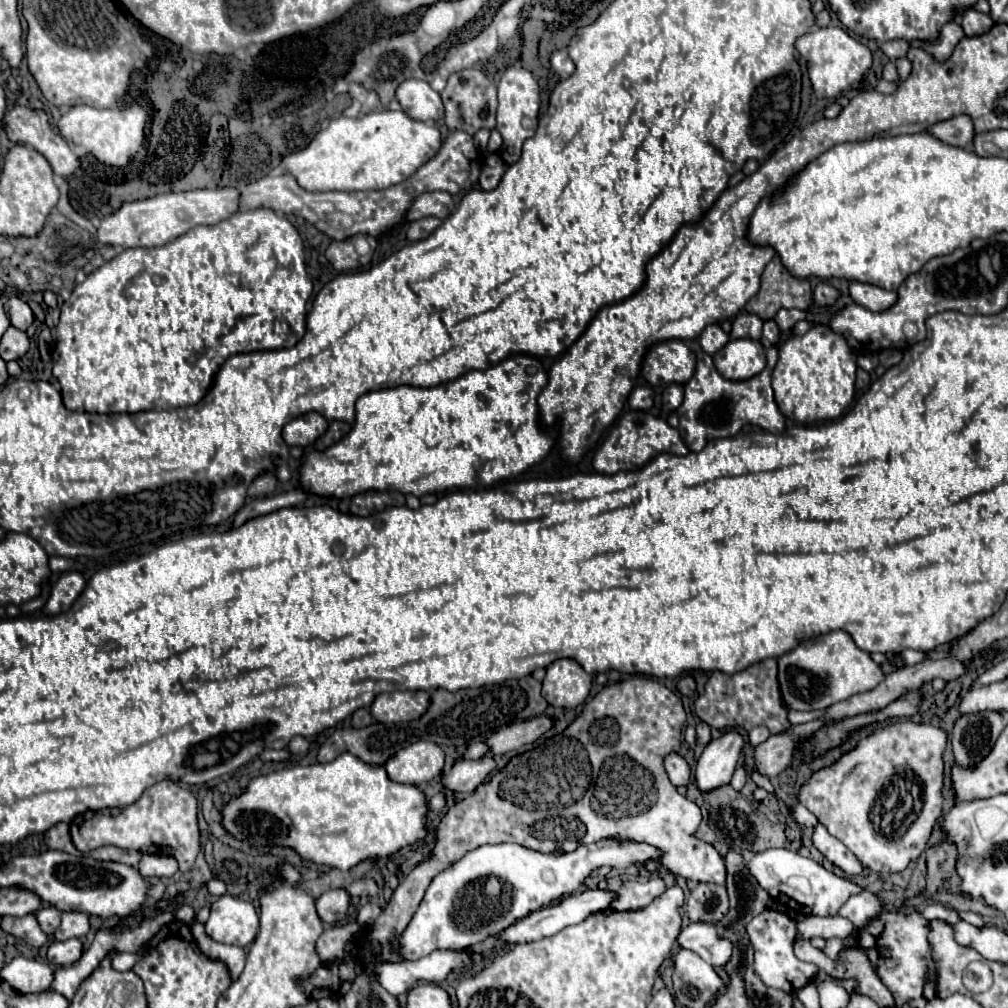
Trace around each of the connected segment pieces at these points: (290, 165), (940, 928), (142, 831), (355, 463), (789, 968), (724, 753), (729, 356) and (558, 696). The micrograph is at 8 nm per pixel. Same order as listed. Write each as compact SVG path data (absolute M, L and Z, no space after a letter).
M384 109L358 119L334 117L306 149L290 153L282 163L310 191L380 191L410 177L440 147L442 137L436 125L414 121L404 111Z
M944 919L930 921L928 943L932 947L932 961L938 971L936 995L946 999L954 993L968 995L962 985L962 971L970 961L984 961L982 955L972 947L962 947L954 939L954 927Z
M164 779L118 815L101 811L86 811L70 823L70 835L78 851L86 853L102 845L116 845L120 849L136 849L140 853L172 855L180 863L180 871L188 871L200 851L200 833L196 821L196 797L178 783Z
M512 355L504 361L500 361L498 365L484 369L484 371L468 371L466 375L436 385L436 387L412 387L412 385L400 385L400 387L392 387L392 389L380 389L380 391L372 391L372 393L364 393L358 401L356 401L356 423L354 429L336 445L332 445L330 449L318 453L312 451L306 457L306 463L300 469L300 483L302 489L316 493L316 495L326 495L326 497L352 497L358 493L366 493L370 489L378 489L378 491L400 491L400 493L412 493L416 497L422 497L428 491L450 491L450 489L484 489L494 485L500 479L508 479L508 477L516 477L520 475L524 469L532 467L534 463L542 461L552 447L556 445L558 437L560 437L560 425L552 425L552 427L542 427L540 423L540 411L538 411L538 395L540 391L546 387L548 383L548 373L544 369L544 363L540 357L532 357L532 355Z
M764 909L760 915L756 915L746 925L746 933L748 933L750 945L754 949L752 967L754 967L756 975L764 981L764 985L796 993L798 989L802 989L804 985L808 985L814 979L818 967L814 963L800 961L792 951L792 945L796 941L796 923L790 915L786 915L782 911L774 911L774 909Z
M736 729L726 731L722 737L712 739L696 767L696 783L702 791L714 789L714 785L726 785L732 779L732 773L738 765L738 759L742 755L744 737Z
M730 339L714 355L714 365L718 373L726 379L750 379L766 367L764 347L756 339Z
M558 659L546 667L546 677L542 681L542 697L552 707L572 709L586 701L592 685L592 675L588 675L576 661Z

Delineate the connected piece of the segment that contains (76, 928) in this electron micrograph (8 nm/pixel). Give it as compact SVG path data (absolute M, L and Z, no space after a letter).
M62 913L62 925L54 933L56 941L66 941L72 937L82 937L90 929L86 913Z

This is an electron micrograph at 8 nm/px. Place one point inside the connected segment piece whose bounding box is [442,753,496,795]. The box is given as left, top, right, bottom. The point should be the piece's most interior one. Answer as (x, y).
(465, 776)

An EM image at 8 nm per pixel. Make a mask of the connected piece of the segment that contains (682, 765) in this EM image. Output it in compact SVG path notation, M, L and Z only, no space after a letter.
M676 753L666 757L666 771L670 775L672 785L676 785L676 787L686 787L690 783L690 779L692 779L692 771L690 771L686 759L676 755Z

